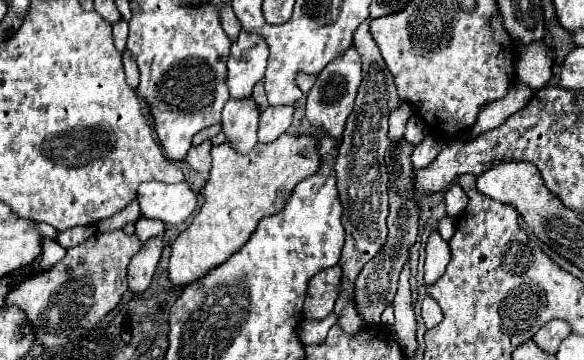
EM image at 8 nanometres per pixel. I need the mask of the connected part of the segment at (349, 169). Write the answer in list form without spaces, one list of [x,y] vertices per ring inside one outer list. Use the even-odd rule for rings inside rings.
[[[369,17],[366,22],[354,32],[354,46],[362,56],[363,80],[358,88],[354,112],[348,116],[346,130],[342,136],[342,144],[338,148],[336,158],[336,176],[338,176],[338,192],[344,206],[344,230],[346,230],[346,246],[340,258],[340,266],[344,270],[344,278],[340,284],[340,298],[336,300],[334,314],[328,314],[324,320],[308,320],[300,322],[298,336],[304,344],[318,344],[326,338],[332,324],[340,324],[346,334],[356,334],[362,326],[362,316],[354,304],[354,282],[360,274],[362,266],[372,260],[378,250],[386,242],[386,216],[389,214],[387,193],[388,172],[384,162],[384,152],[390,146],[388,140],[388,119],[390,112],[400,104],[400,96],[394,84],[394,77],[386,68],[386,62],[380,56],[378,46],[370,36]],[[338,316],[338,318],[336,318]]]

